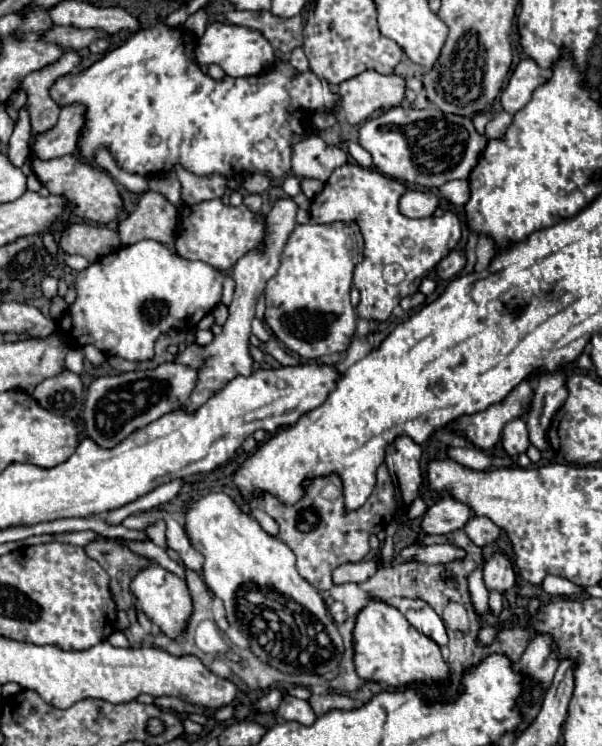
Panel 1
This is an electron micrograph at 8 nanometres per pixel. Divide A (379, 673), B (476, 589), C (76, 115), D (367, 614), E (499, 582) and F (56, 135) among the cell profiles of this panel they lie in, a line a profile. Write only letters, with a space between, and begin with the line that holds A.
A D
B
C F
E

